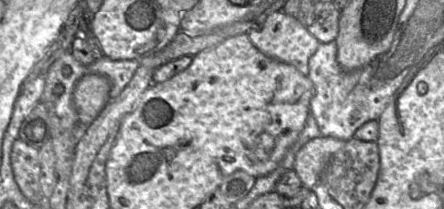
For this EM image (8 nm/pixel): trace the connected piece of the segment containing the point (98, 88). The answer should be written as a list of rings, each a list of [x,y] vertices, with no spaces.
[[[86,74],[76,83],[73,103],[79,123],[88,127],[110,101],[110,82],[97,74]]]

